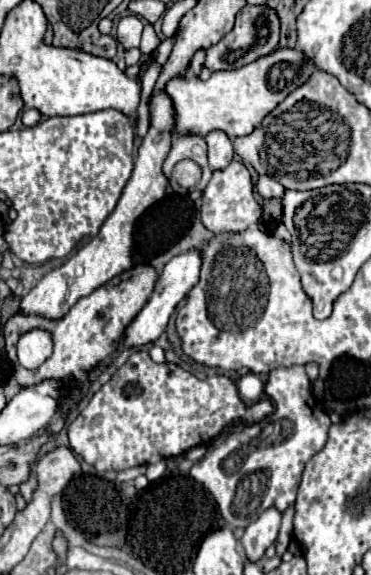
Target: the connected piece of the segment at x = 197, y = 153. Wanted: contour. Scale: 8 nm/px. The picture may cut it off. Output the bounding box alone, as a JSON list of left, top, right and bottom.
[164,135,212,191]

